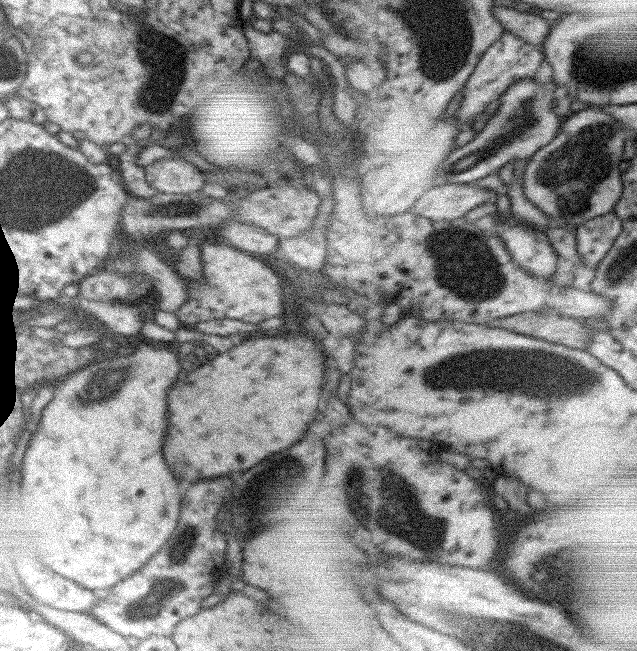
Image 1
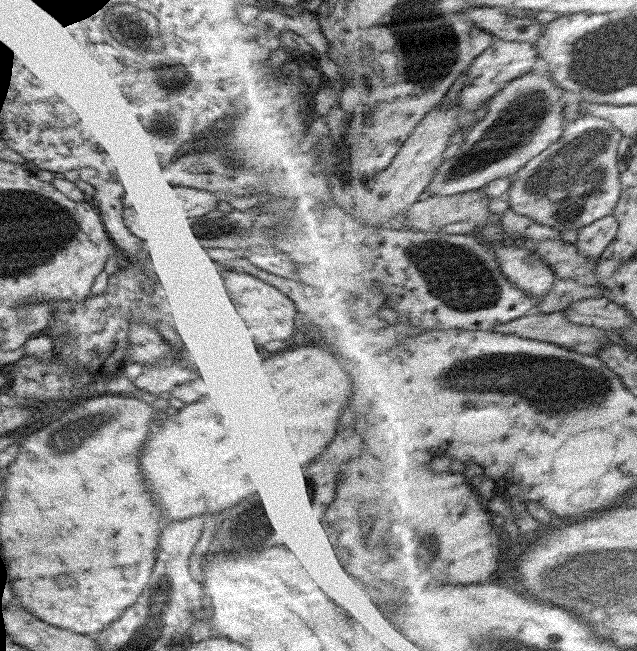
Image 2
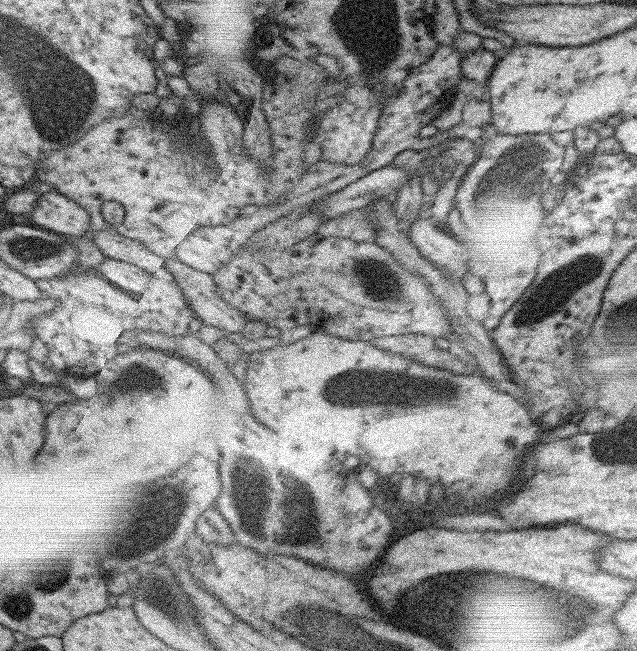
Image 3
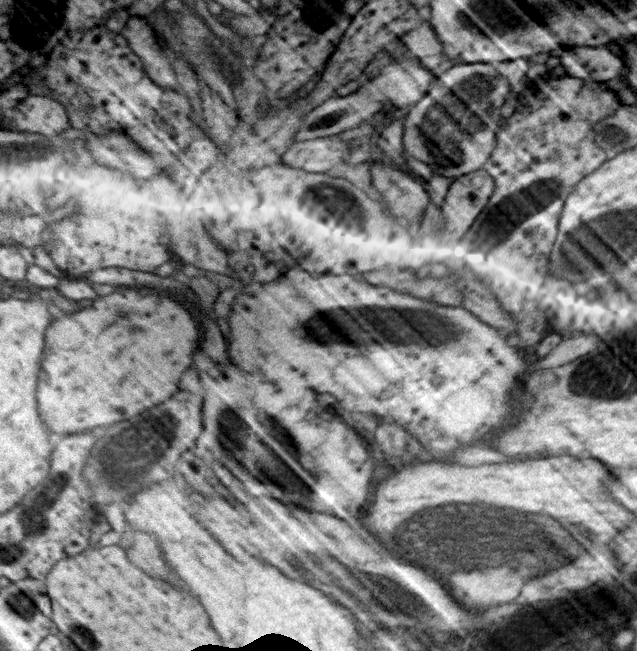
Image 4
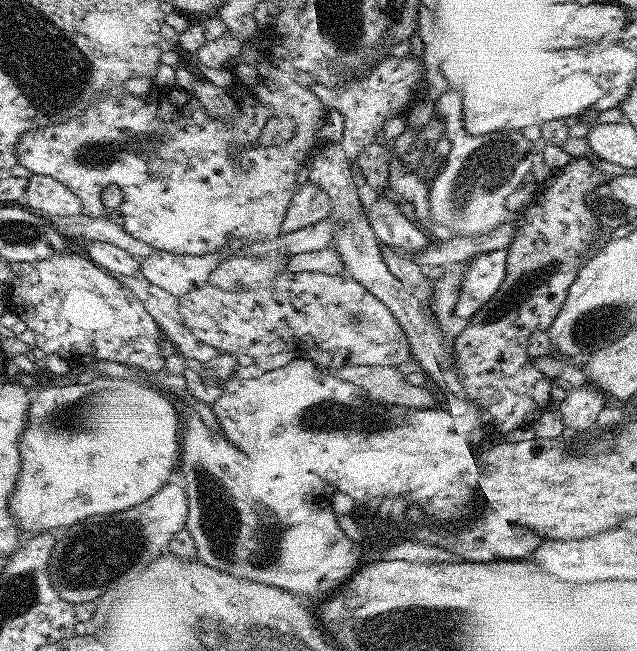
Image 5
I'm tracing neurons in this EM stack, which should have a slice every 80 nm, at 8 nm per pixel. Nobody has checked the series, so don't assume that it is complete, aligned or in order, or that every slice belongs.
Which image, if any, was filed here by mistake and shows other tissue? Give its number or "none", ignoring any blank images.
none

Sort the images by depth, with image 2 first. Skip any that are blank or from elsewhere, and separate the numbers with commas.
2, 1, 4, 3, 5

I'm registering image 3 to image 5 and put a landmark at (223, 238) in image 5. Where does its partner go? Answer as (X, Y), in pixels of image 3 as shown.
(242, 209)

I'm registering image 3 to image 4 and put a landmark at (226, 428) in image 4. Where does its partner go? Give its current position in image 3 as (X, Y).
(248, 489)

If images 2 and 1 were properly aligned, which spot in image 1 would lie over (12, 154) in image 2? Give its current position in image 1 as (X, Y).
(40, 109)

